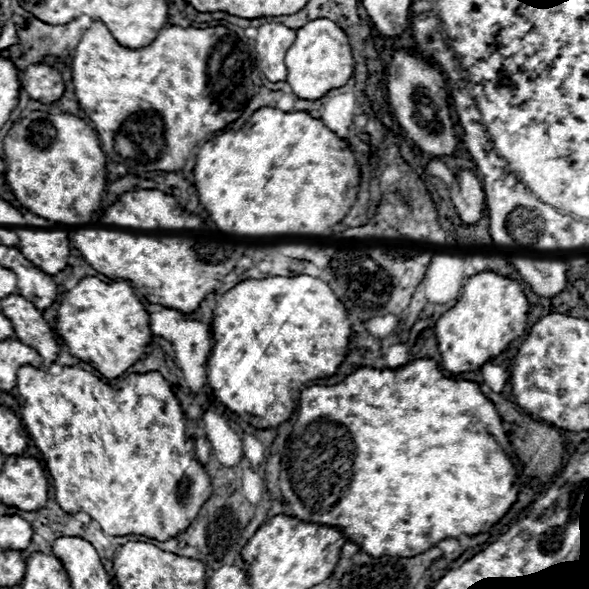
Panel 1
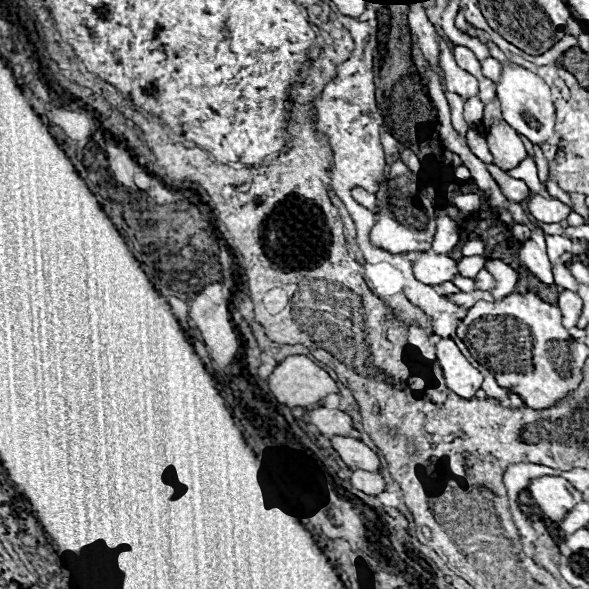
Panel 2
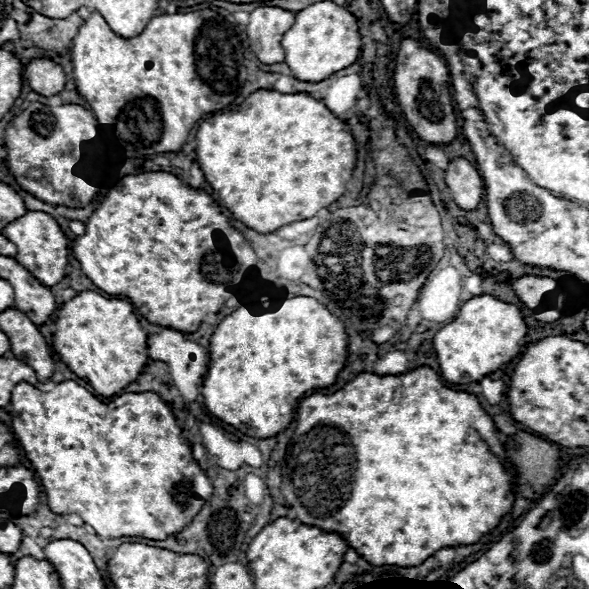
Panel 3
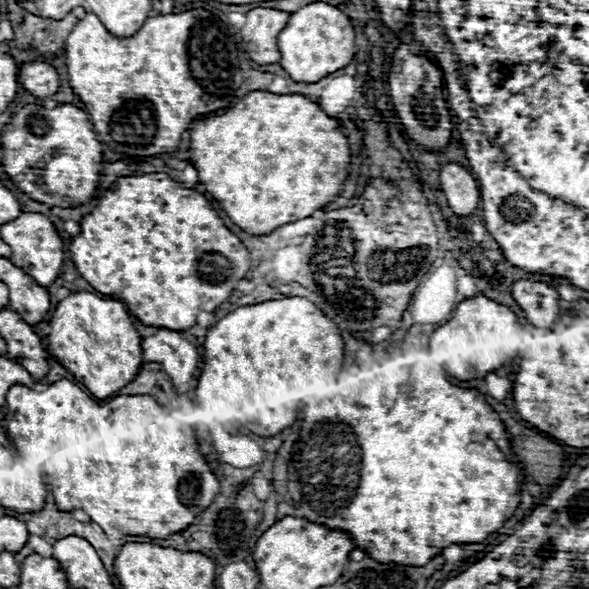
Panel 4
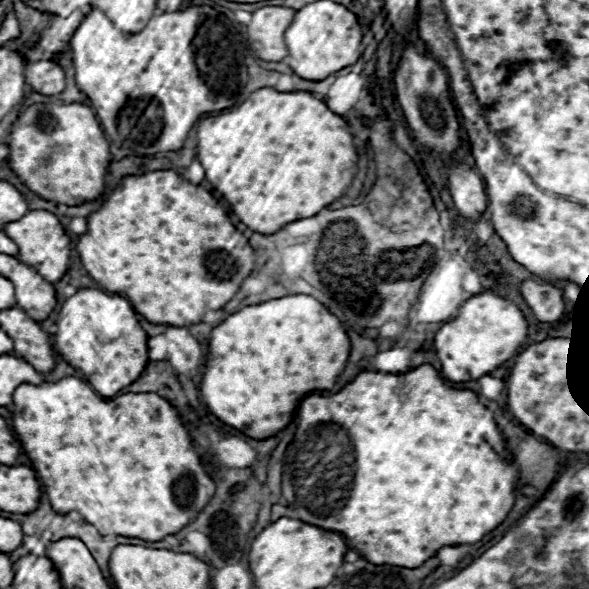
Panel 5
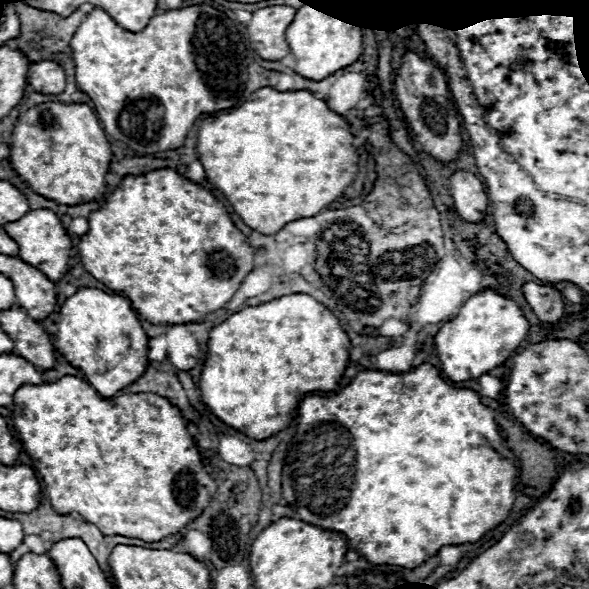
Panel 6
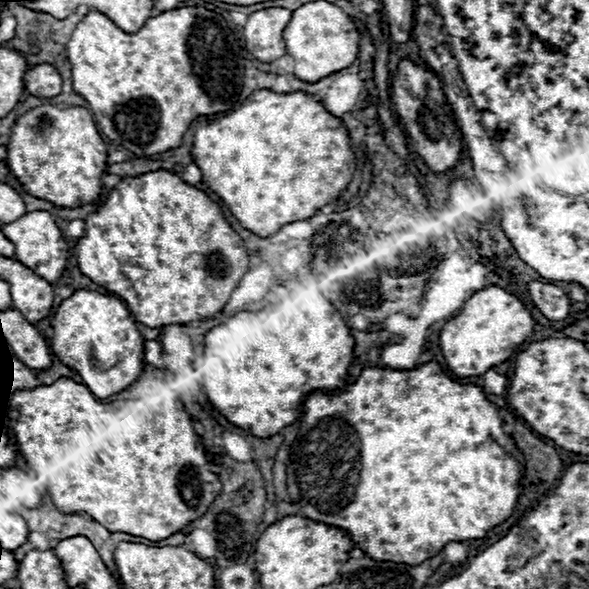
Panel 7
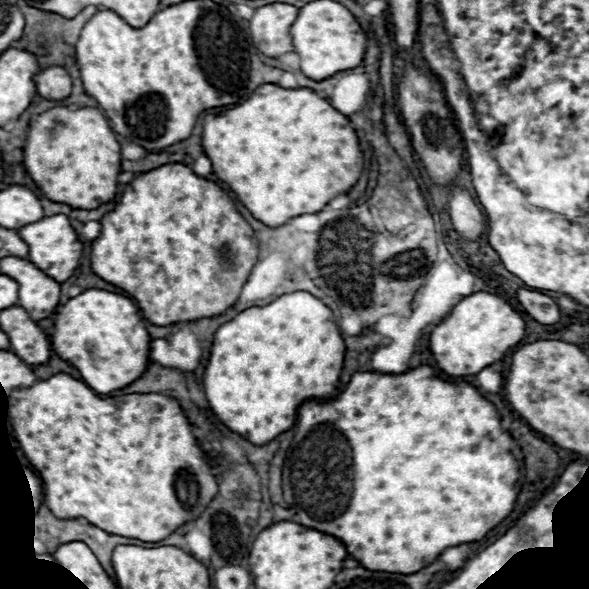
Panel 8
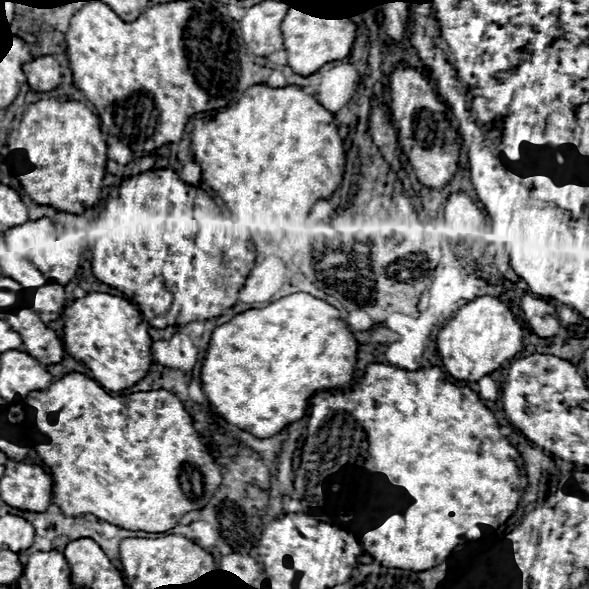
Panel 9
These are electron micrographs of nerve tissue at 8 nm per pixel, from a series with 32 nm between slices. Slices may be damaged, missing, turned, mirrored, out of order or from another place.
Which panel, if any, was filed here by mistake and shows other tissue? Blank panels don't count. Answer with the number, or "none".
2

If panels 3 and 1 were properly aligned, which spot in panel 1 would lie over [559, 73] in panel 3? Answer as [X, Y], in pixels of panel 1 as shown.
[566, 87]

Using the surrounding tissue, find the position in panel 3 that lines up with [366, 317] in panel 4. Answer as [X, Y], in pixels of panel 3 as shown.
[372, 315]

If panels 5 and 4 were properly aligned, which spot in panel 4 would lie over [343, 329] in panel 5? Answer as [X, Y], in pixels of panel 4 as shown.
[337, 331]

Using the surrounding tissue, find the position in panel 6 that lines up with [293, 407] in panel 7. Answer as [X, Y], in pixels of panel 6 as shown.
[289, 410]

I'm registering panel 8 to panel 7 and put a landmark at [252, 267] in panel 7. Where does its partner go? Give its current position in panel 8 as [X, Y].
[261, 259]

